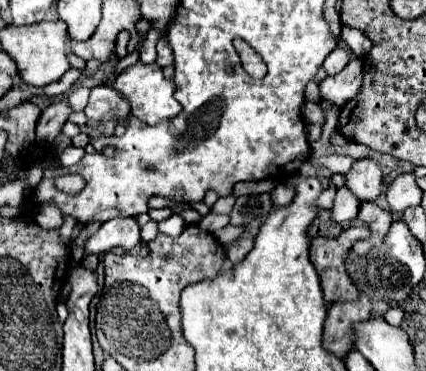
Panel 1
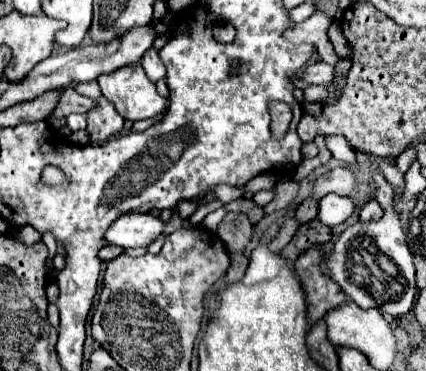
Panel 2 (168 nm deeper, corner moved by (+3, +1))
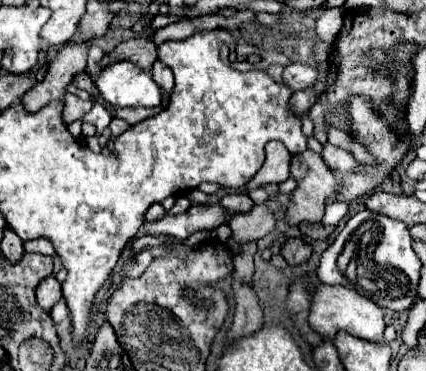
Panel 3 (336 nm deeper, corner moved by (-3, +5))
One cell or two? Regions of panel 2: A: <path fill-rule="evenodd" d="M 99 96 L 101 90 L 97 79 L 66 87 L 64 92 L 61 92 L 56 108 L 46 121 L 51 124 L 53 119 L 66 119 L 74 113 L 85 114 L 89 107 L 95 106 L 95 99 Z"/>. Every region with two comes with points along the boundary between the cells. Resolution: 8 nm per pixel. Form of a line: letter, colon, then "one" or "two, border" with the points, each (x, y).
A: two, border (72, 85), (80, 94), (94, 99)

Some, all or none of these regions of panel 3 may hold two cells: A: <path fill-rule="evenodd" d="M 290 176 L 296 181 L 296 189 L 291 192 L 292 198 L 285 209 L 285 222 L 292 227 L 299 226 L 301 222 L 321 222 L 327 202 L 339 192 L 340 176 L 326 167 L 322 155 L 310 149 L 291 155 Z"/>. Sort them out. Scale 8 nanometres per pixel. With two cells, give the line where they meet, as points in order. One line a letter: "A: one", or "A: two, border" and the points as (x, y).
A: one

